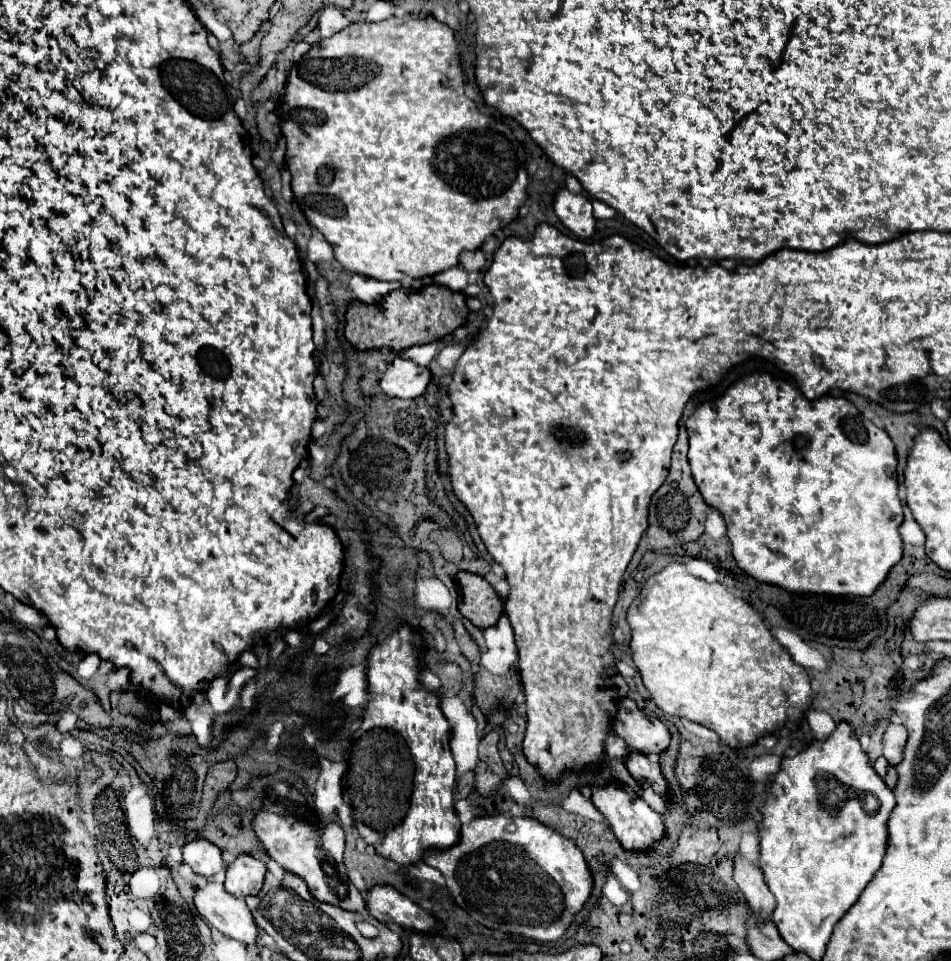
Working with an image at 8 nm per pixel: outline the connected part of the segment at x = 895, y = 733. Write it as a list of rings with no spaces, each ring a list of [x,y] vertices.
[[[892,723],[884,733],[884,757],[892,767],[898,767],[904,759],[904,745],[906,745],[906,727]]]

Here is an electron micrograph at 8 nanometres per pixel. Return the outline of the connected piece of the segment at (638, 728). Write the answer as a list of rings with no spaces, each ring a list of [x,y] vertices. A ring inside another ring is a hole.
[[[622,699],[612,725],[632,751],[644,755],[662,755],[670,745],[670,731],[658,717],[648,717],[632,699]]]

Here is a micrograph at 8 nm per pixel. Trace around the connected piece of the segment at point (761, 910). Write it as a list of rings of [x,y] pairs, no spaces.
[[[740,855],[736,857],[736,863],[734,863],[734,881],[746,895],[748,905],[754,913],[754,919],[768,921],[772,917],[772,909],[776,907],[776,899],[772,897],[768,885],[764,883],[762,873]]]

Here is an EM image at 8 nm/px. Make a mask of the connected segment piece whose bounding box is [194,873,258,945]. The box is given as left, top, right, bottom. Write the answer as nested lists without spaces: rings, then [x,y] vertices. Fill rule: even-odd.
[[[224,873],[217,874],[208,880],[208,885],[200,885],[196,889],[196,909],[226,937],[232,937],[244,945],[256,945],[258,925],[244,899],[236,899],[224,889],[224,880]]]

